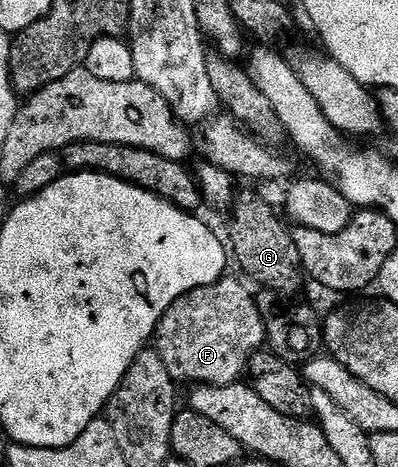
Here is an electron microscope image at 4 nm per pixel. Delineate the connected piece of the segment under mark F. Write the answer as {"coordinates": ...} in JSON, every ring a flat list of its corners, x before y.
{"coordinates":[[231,277,178,297,158,321,154,336,158,357,162,357,170,377,180,385,205,383,225,387,241,382,250,357,265,343,264,318,260,316,255,294]]}

